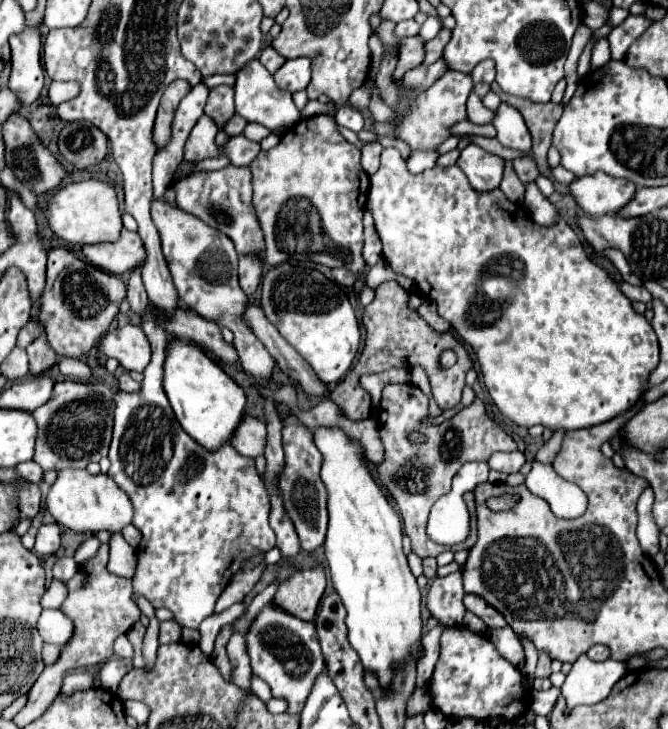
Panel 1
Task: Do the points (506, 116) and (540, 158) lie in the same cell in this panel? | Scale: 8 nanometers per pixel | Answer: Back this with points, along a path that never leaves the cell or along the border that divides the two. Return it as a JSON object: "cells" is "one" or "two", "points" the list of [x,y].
{"cells":"two","points":[[502,102],[515,107],[523,116],[532,137],[532,151],[530,154]]}

